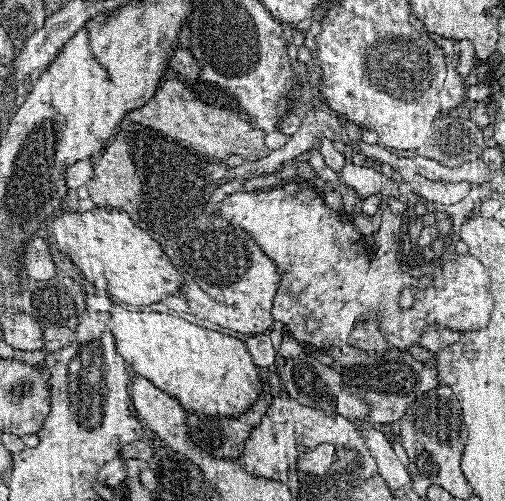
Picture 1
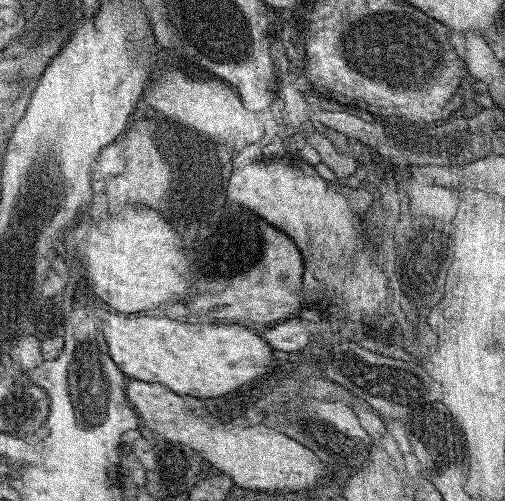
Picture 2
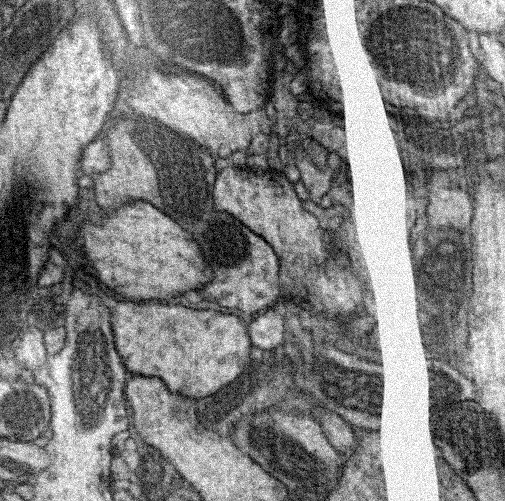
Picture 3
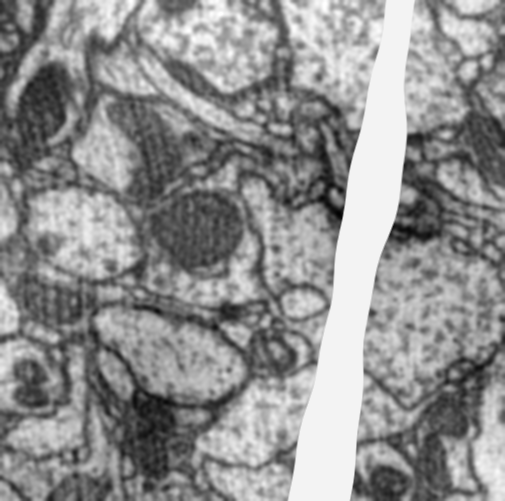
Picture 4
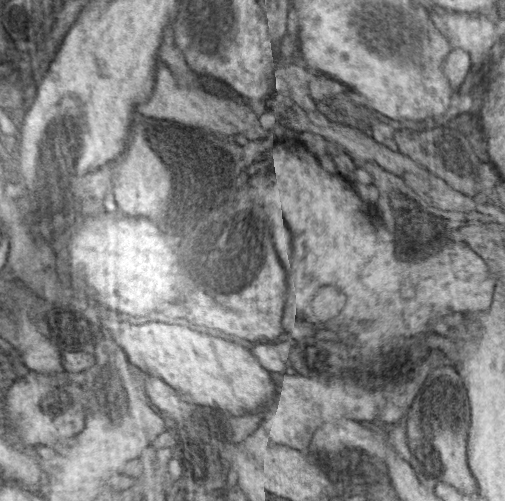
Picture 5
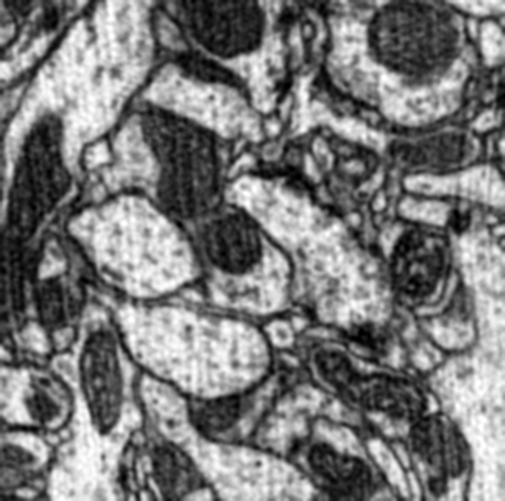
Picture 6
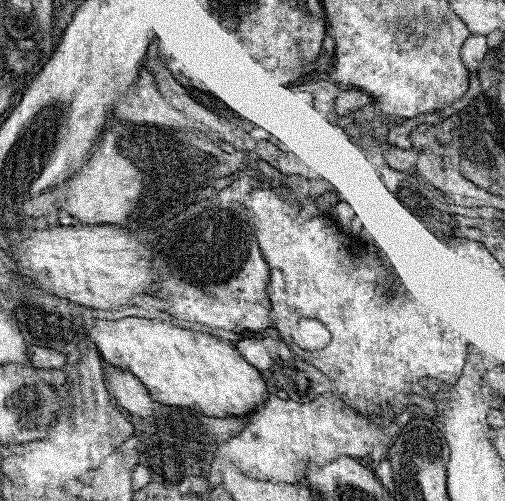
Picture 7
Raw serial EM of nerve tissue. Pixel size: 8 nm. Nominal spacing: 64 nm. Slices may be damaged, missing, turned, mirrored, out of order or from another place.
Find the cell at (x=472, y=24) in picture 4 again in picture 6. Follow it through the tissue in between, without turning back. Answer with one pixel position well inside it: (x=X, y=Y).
(x=494, y=45)

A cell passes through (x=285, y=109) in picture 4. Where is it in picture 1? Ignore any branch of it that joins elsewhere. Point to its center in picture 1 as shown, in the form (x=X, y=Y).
(x=336, y=161)

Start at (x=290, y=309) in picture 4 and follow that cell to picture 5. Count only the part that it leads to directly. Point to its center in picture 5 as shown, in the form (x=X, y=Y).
(x=332, y=305)

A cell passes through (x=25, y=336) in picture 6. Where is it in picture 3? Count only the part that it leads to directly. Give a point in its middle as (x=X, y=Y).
(x=31, y=355)

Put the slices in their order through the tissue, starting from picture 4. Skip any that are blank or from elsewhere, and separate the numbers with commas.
4, 7, 5, 1, 6, 2, 3

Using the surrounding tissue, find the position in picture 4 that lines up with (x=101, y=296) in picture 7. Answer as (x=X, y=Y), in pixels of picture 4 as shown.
(x=100, y=273)

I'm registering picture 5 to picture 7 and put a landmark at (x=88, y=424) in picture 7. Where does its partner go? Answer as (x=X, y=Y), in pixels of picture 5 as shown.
(x=123, y=418)

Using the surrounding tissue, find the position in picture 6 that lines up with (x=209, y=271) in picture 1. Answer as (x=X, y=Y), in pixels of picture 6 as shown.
(x=221, y=255)

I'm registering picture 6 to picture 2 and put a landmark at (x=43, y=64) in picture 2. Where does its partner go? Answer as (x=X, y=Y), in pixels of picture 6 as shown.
(x=35, y=64)

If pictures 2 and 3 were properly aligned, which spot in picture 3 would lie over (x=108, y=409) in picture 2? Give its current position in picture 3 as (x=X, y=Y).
(x=105, y=408)

